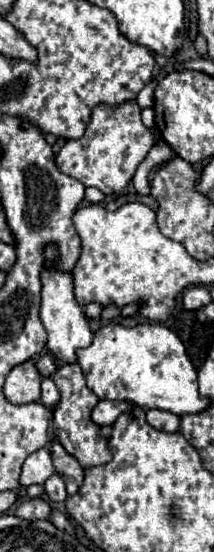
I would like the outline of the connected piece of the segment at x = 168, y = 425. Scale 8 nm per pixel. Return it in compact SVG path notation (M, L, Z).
M149 409L149 411L147 411L147 421L149 421L153 427L157 427L159 431L175 433L175 431L179 431L181 417L179 417L179 415L173 415L173 413L169 413L169 411Z

